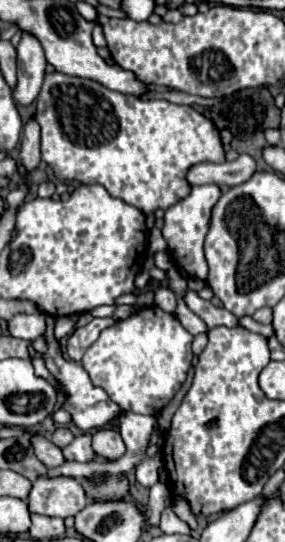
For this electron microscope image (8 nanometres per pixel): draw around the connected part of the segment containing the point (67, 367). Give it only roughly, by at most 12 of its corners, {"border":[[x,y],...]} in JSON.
{"border":[[48,316],[50,374],[64,386],[64,410],[88,432],[122,410],[94,388],[78,362],[66,360]]}

